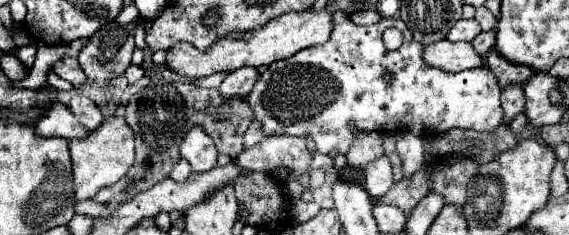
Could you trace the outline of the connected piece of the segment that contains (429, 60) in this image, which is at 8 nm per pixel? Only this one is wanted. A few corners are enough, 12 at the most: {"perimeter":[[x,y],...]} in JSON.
{"perimeter":[[438,40],[424,46],[422,60],[444,72],[484,64],[472,44]]}

